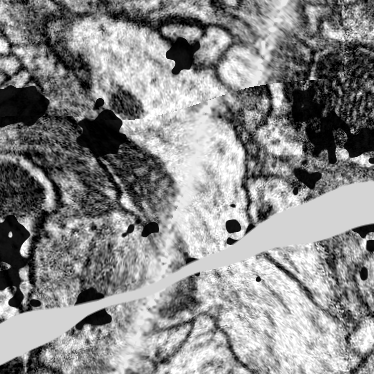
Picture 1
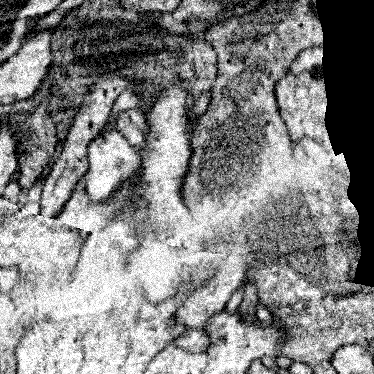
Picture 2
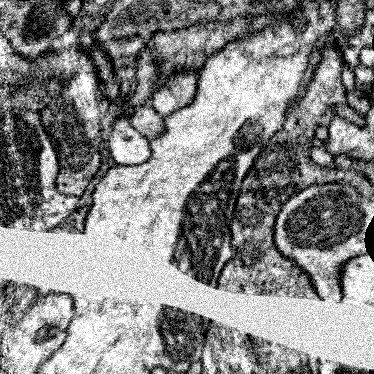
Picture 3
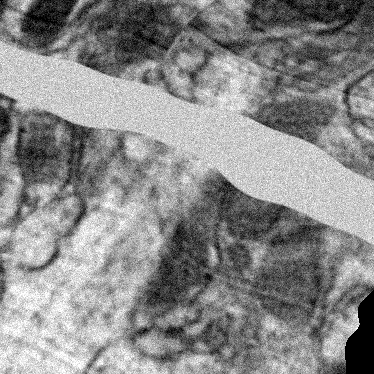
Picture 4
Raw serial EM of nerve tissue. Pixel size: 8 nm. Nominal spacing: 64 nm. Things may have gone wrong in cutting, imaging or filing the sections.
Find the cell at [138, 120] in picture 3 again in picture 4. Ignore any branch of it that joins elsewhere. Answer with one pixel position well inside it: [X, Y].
[180, 82]

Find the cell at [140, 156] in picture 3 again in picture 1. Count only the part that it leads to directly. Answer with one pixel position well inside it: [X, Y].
[242, 73]

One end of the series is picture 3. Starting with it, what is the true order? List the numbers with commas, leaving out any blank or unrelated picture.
3, 1, 4, 2

